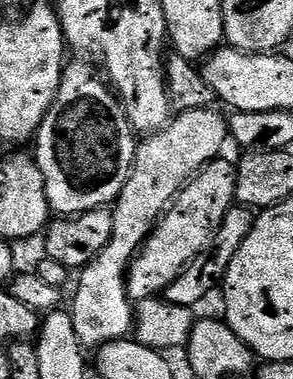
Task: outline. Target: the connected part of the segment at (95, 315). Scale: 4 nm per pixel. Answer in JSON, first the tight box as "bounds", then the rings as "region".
{"bounds":[69,107,228,349],"region":[[[210,107],[180,112],[167,127],[148,135],[147,144],[140,143],[136,147],[131,177],[113,205],[113,238],[98,258],[78,273],[79,289],[75,292],[75,301],[69,305],[73,330],[77,330],[77,338],[84,349],[98,349],[132,335],[136,318],[131,295],[127,293],[127,271],[139,249],[150,240],[152,230],[159,217],[170,208],[171,201],[204,166],[222,153],[219,151],[223,143],[228,143],[228,117],[215,111]]]}

